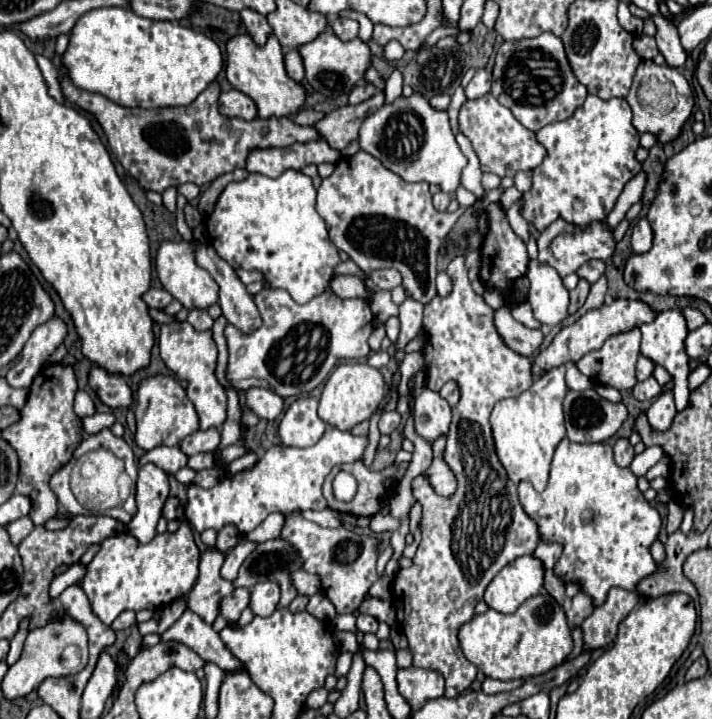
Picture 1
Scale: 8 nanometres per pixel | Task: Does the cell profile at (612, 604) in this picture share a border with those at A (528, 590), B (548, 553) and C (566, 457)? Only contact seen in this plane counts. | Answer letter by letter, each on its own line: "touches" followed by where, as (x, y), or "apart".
A: apart
B: apart
C: touches (608, 593)

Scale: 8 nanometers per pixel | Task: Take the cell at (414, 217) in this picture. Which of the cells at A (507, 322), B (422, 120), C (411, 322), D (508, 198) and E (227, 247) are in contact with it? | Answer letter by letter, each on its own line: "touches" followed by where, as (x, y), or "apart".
A: apart
B: touches (391, 170)
C: touches (416, 300)
D: apart
E: touches (324, 222)

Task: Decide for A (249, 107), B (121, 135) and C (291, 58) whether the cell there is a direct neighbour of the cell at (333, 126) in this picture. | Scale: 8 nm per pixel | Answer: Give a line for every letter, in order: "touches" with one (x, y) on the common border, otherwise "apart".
A: apart
B: touches (316, 131)
C: apart

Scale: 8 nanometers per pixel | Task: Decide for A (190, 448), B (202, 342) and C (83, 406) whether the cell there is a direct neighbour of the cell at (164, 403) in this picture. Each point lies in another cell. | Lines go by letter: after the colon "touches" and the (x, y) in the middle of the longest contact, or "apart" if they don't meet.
A: touches (187, 436)
B: touches (188, 398)
C: apart

